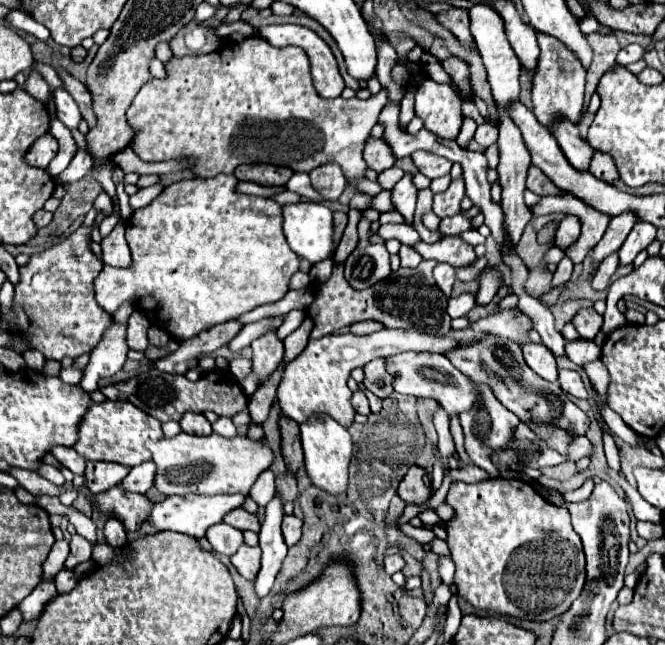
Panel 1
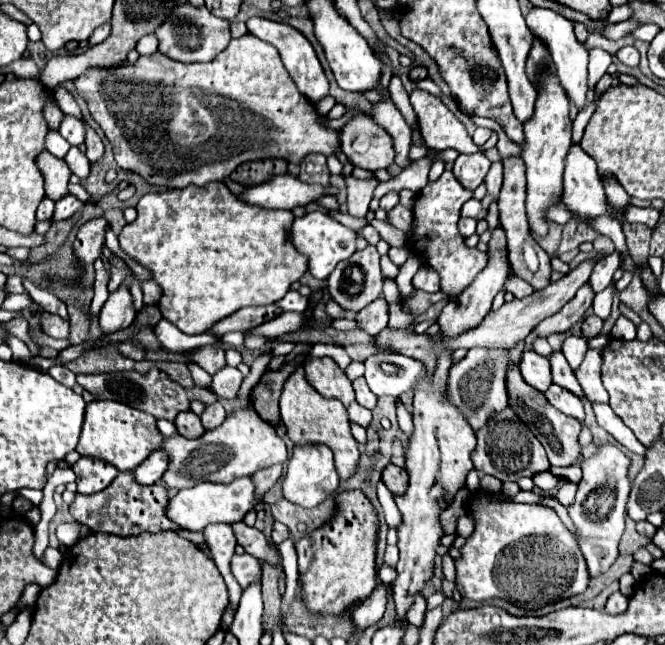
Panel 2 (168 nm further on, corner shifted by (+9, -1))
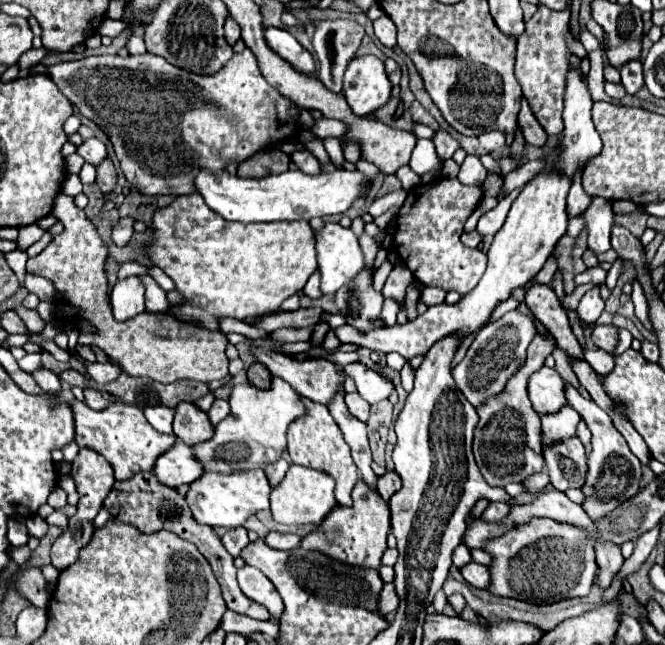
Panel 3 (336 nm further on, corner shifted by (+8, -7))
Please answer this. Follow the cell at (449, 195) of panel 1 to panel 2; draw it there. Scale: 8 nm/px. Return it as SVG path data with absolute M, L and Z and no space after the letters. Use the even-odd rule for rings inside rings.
M445 170L441 174L441 178L437 182L427 184L415 198L415 220L413 220L413 242L407 242L409 250L413 250L413 254L421 256L423 248L427 252L427 262L433 270L437 270L437 274L441 276L441 290L447 296L457 296L459 292L463 292L471 280L475 278L475 274L479 272L479 268L483 268L483 264L487 264L487 254L479 252L475 248L465 248L463 238L457 230L457 220L459 220L459 210L461 206L473 196L473 192L461 188L461 184L455 180L453 172Z

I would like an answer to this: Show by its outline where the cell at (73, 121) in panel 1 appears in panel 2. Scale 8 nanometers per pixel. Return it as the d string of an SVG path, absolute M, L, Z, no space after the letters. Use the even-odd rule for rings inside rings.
M65 114L65 118L61 120L61 126L59 126L59 134L71 146L79 146L79 144L83 144L83 122L79 118L75 118L75 116Z

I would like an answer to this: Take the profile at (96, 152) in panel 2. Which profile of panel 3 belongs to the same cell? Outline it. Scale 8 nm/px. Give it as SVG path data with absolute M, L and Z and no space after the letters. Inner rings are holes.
M106 158L106 160L96 168L96 172L98 172L98 180L96 180L96 184L100 186L102 194L104 194L104 196L108 196L110 192L114 192L118 176L116 176L116 168L114 168L112 160L110 160L110 158Z

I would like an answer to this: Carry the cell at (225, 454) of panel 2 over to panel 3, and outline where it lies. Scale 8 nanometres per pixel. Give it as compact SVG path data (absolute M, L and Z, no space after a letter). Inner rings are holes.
M272 376L268 390L260 390L250 382L236 384L228 402L230 414L216 426L214 438L194 446L196 456L204 464L206 472L216 470L222 474L232 474L250 468L266 468L286 450L286 430L290 422L306 414L302 396L278 376Z

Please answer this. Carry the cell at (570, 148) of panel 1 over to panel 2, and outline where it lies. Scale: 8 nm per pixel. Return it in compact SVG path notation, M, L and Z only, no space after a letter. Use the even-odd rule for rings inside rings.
M573 142L565 156L563 202L581 218L595 218L605 214L607 198L599 180L597 164L579 142Z

